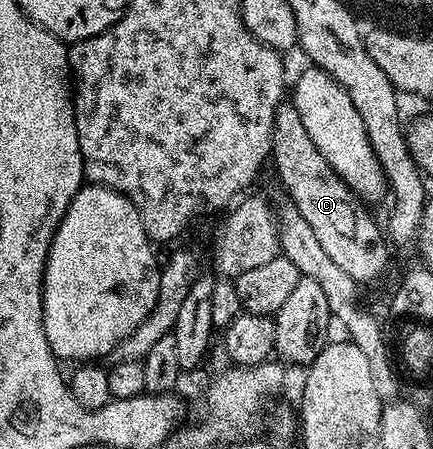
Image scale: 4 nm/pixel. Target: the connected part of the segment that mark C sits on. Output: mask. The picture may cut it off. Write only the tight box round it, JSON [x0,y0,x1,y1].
[270,102,390,285]

